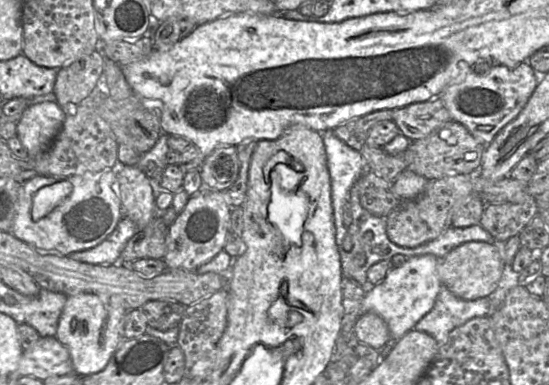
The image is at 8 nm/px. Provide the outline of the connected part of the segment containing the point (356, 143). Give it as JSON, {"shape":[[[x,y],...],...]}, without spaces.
{"shape":[[[379,110],[355,118],[333,129],[340,140],[357,151],[361,151],[370,129],[380,121],[393,120],[393,110]]]}

